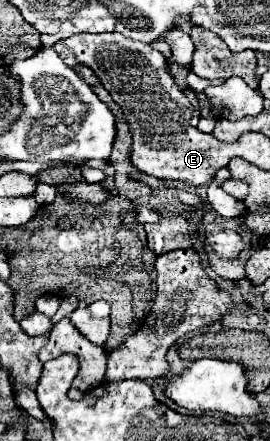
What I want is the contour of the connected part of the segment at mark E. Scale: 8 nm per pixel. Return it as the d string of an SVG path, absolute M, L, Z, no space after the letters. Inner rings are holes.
M78 34L64 40L74 50L76 60L94 70L114 102L124 110L134 136L130 160L146 174L156 178L186 180L192 186L206 184L218 168L228 166L234 156L248 160L248 134L234 144L220 142L214 134L204 134L190 126L192 104L184 90L166 72L166 58L148 44L134 42L122 34Z

